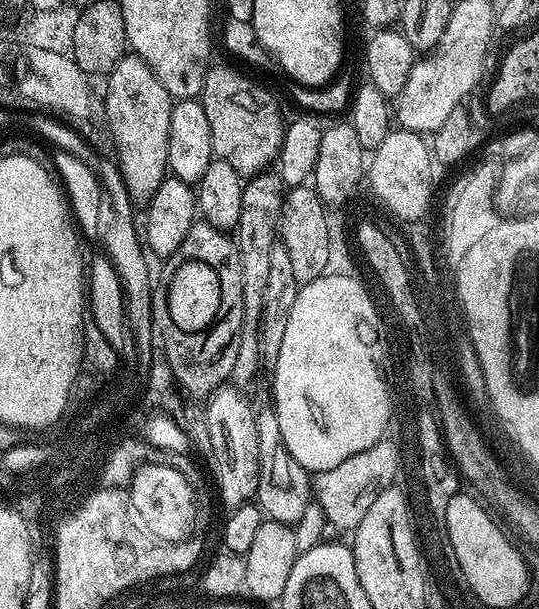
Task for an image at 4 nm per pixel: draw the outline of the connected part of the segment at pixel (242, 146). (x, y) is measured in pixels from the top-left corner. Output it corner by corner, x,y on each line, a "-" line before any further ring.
211,64
206,70
200,100
204,115
208,115
208,131
212,131
212,147
217,160
228,163
228,167
249,179
279,156
284,120
278,114
278,105
244,74
237,73
230,65

